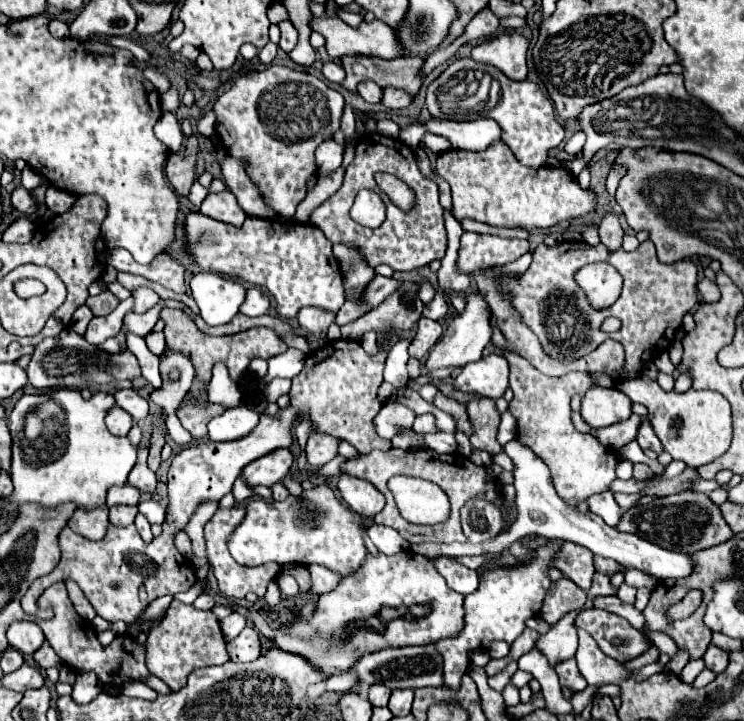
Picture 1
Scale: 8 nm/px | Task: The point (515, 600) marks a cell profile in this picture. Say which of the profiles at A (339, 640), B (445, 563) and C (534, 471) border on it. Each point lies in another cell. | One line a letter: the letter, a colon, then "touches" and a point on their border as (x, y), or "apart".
A: touches (460, 627)
B: touches (477, 586)
C: touches (517, 540)

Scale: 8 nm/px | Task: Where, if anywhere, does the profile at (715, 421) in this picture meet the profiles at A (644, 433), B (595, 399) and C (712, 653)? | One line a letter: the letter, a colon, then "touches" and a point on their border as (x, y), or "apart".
A: touches (654, 433)
B: touches (624, 394)
C: apart

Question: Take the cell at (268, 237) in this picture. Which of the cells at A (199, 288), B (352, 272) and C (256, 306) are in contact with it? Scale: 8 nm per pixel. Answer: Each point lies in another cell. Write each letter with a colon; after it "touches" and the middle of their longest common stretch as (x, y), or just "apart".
A: touches (226, 277)
B: touches (339, 271)
C: touches (259, 287)

